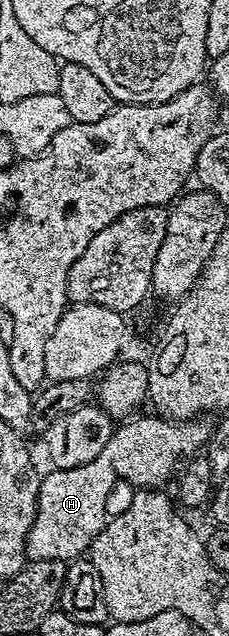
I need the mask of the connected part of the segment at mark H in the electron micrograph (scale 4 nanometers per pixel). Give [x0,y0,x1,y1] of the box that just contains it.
[25,413,211,564]

